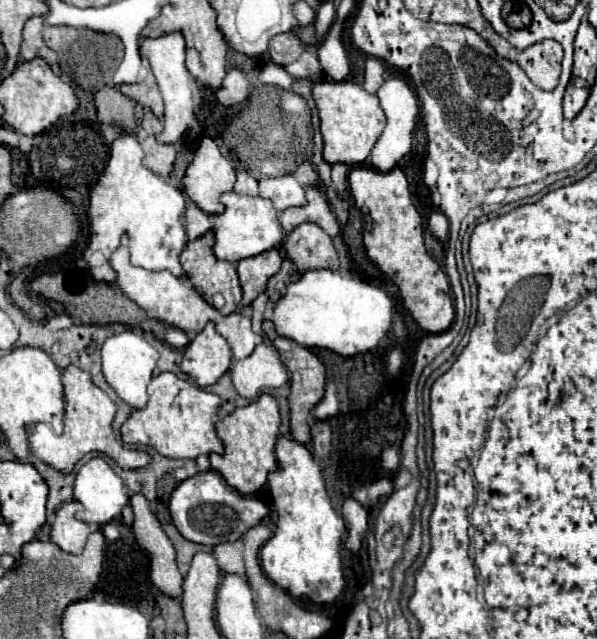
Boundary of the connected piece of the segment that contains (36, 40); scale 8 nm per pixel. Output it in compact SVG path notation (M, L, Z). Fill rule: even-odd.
M32 16L24 24L24 42L22 42L20 56L22 56L22 60L32 60L32 58L40 56L58 72L56 54L50 48L46 48L44 40L42 40L42 28L44 28L44 18L42 16Z

